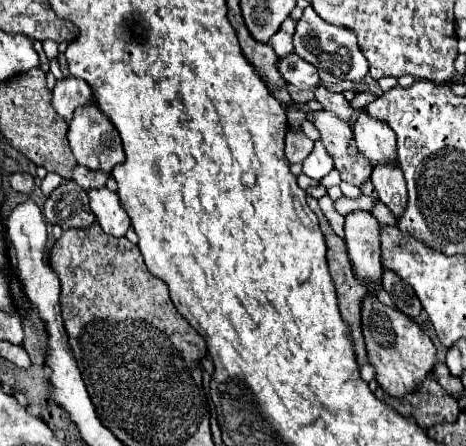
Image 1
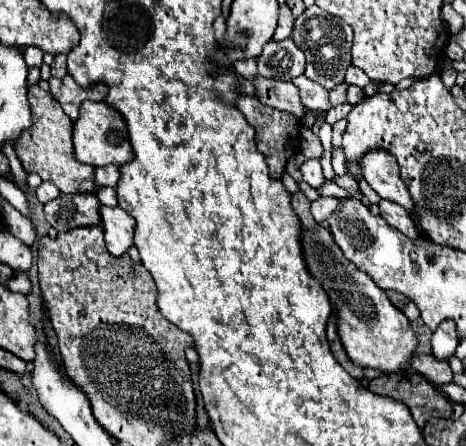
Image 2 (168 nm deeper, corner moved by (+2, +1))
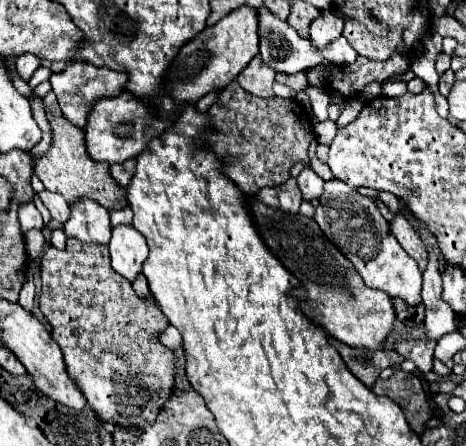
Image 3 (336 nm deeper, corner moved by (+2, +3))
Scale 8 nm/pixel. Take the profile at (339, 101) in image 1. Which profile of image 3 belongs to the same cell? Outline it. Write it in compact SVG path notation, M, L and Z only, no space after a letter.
M299 71L295 74L285 75L285 73L277 73L275 75L275 79L279 81L279 83L285 83L285 85L289 85L291 89L295 89L295 91L303 91L305 87L307 87L307 77L305 71Z

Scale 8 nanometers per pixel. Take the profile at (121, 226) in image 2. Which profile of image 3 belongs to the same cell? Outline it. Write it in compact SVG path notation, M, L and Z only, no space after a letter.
M119 225L113 227L109 253L113 269L133 283L141 275L141 265L147 259L147 243L131 225Z

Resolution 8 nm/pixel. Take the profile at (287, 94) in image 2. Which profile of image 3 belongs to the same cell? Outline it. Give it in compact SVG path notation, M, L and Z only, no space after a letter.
M255 55L251 59L251 63L245 67L245 71L241 71L237 75L237 83L249 91L251 95L257 95L257 97L263 97L263 99L269 99L273 97L273 77L275 77L275 71L263 63L259 59L259 55Z

